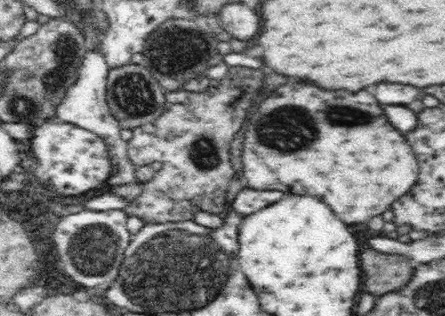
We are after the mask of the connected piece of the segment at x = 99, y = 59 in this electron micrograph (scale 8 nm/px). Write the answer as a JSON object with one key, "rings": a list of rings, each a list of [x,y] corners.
{"rings":[[[90,50],[82,59],[79,75],[75,85],[69,88],[65,99],[58,105],[57,115],[59,121],[72,123],[77,127],[82,127],[87,131],[92,131],[98,135],[107,146],[110,162],[111,177],[107,181],[107,186],[141,186],[142,183],[137,178],[138,166],[132,163],[129,155],[128,141],[121,137],[120,121],[111,113],[107,99],[107,80],[110,67],[106,59],[99,52]]]}

